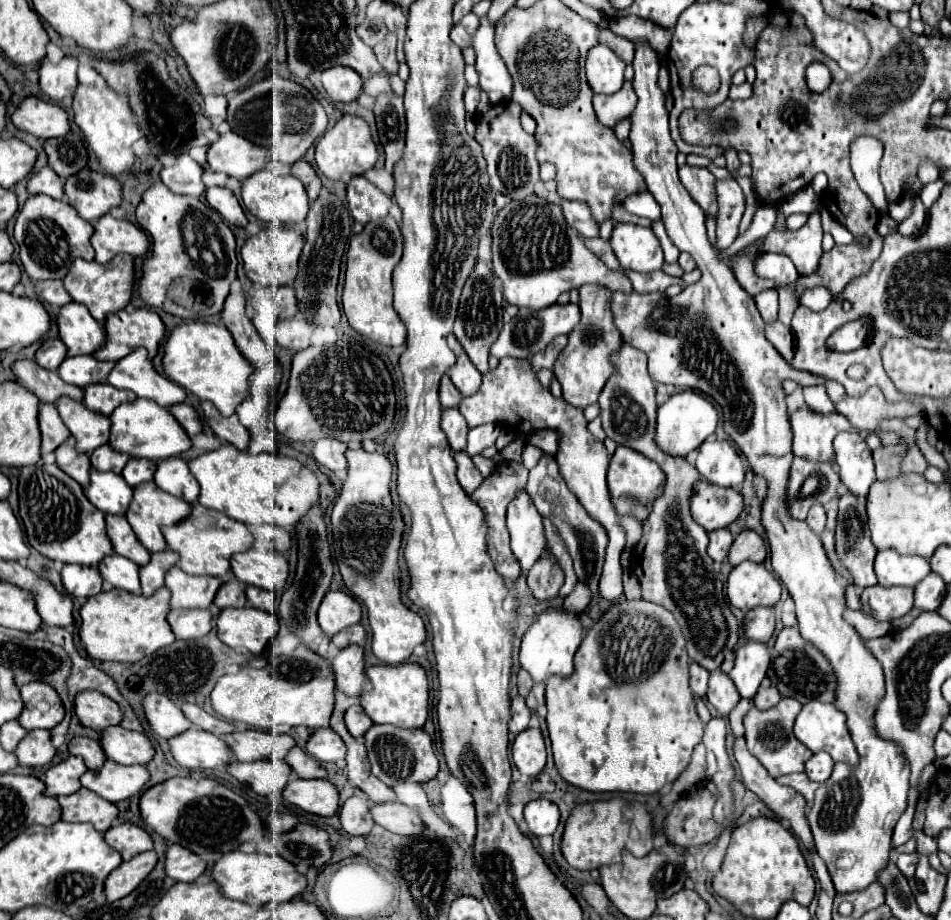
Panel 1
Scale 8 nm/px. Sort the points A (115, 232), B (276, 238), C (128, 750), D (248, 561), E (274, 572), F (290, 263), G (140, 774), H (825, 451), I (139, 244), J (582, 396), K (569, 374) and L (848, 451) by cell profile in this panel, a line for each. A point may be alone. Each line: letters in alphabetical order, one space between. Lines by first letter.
A I
B F
C
D E
G
H
J K
L

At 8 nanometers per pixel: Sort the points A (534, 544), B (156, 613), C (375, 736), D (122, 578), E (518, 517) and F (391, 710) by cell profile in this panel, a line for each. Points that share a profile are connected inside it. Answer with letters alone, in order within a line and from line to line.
A E
B
C
D
F

